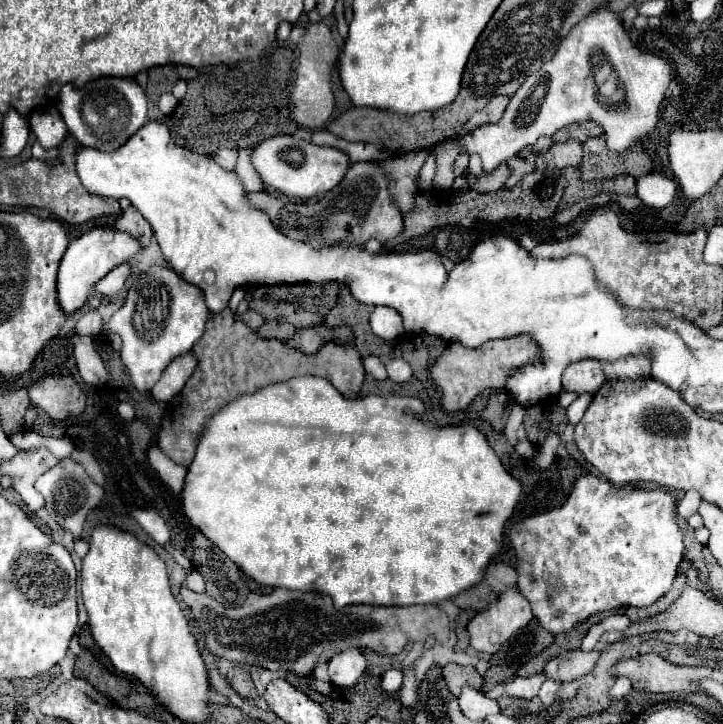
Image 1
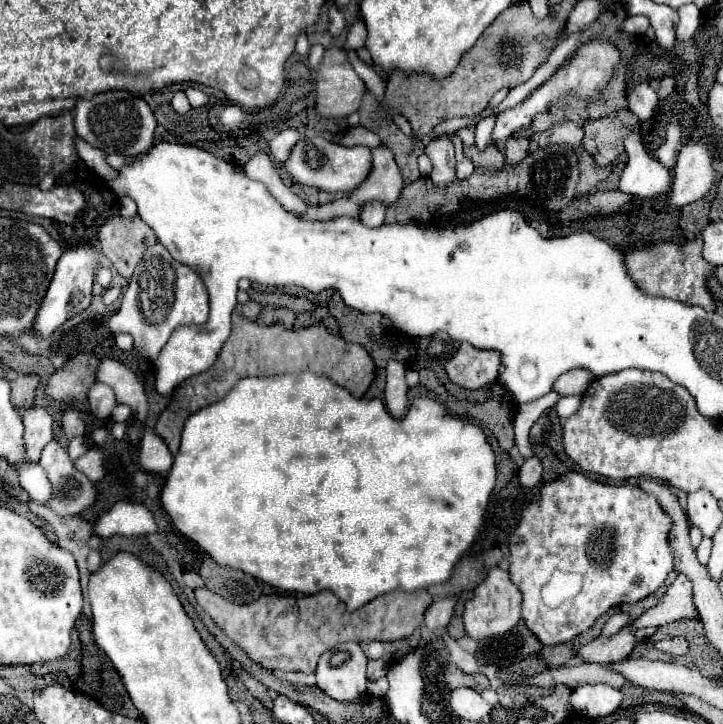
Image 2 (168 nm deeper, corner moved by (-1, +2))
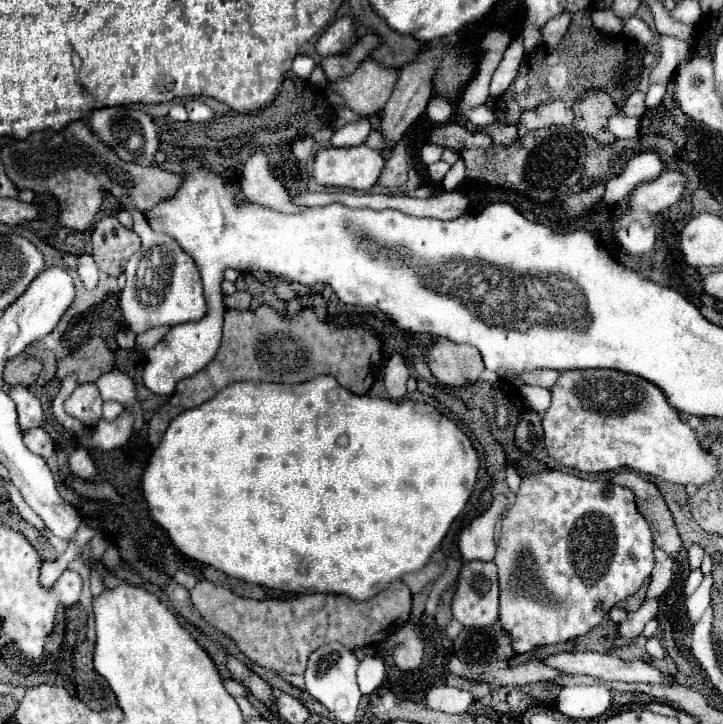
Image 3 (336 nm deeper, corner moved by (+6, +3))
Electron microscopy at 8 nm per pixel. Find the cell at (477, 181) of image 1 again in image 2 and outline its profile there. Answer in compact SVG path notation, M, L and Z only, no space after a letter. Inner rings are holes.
M465 145L465 155L473 161L475 167L493 167L499 169L505 163L505 155L497 149L497 145L487 145L483 151L477 145Z

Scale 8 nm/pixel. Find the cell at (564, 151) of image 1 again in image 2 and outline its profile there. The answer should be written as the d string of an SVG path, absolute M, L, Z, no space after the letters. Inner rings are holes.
M563 121L559 125L549 127L547 131L541 133L533 133L533 137L529 139L529 151L535 151L535 147L547 147L547 145L555 145L555 143L565 143L565 145L573 145L577 147L583 139L583 129L571 121Z

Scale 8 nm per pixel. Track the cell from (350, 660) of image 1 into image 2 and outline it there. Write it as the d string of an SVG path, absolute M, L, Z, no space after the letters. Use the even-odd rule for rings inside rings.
M343 643L333 651L325 651L317 663L317 687L331 699L339 703L353 703L359 701L367 693L367 677L365 677L367 657L357 643ZM337 651L347 651L349 659L333 667L329 663L331 655Z

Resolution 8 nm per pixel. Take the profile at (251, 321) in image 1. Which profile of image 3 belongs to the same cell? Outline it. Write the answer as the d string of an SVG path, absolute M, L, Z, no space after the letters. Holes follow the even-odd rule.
M236 292L232 296L226 296L224 298L224 304L226 308L238 308L238 310L248 310L250 308L250 300L252 296L248 292Z

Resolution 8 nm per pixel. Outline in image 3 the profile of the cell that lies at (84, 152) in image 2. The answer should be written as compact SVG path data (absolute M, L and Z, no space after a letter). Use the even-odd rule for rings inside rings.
M130 198L116 200L122 208L130 210L134 220L134 232L142 240L140 250L128 260L128 266L124 270L126 286L120 296L120 310L128 328L136 334L142 334L158 326L174 326L180 322L200 320L206 314L206 300L202 294L200 272L194 260L186 252L182 252L182 248L170 236L152 232L144 220L144 214L140 214L130 204Z

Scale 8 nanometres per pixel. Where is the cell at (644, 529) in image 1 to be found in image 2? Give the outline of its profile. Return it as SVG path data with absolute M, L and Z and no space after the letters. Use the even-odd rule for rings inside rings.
M569 471L563 477L543 483L539 489L539 499L533 499L521 513L519 525L513 531L511 539L509 539L509 575L511 581L515 581L515 585L519 587L521 595L523 595L523 607L521 607L521 619L527 625L527 629L533 631L533 635L543 643L543 645L557 645L557 643L565 643L571 641L573 637L577 637L579 633L583 633L585 629L589 629L597 617L601 617L603 613L607 613L611 607L619 605L619 603L635 603L645 599L647 595L651 595L653 591L657 591L663 581L667 579L667 575L673 571L673 557L671 557L671 547L667 541L667 533L671 529L671 519L667 517L667 513L663 513L659 509L659 503L655 501L655 497L651 497L649 493L641 491L639 487L631 487L631 485L609 485L609 483L601 483L601 481L593 481L581 473Z

